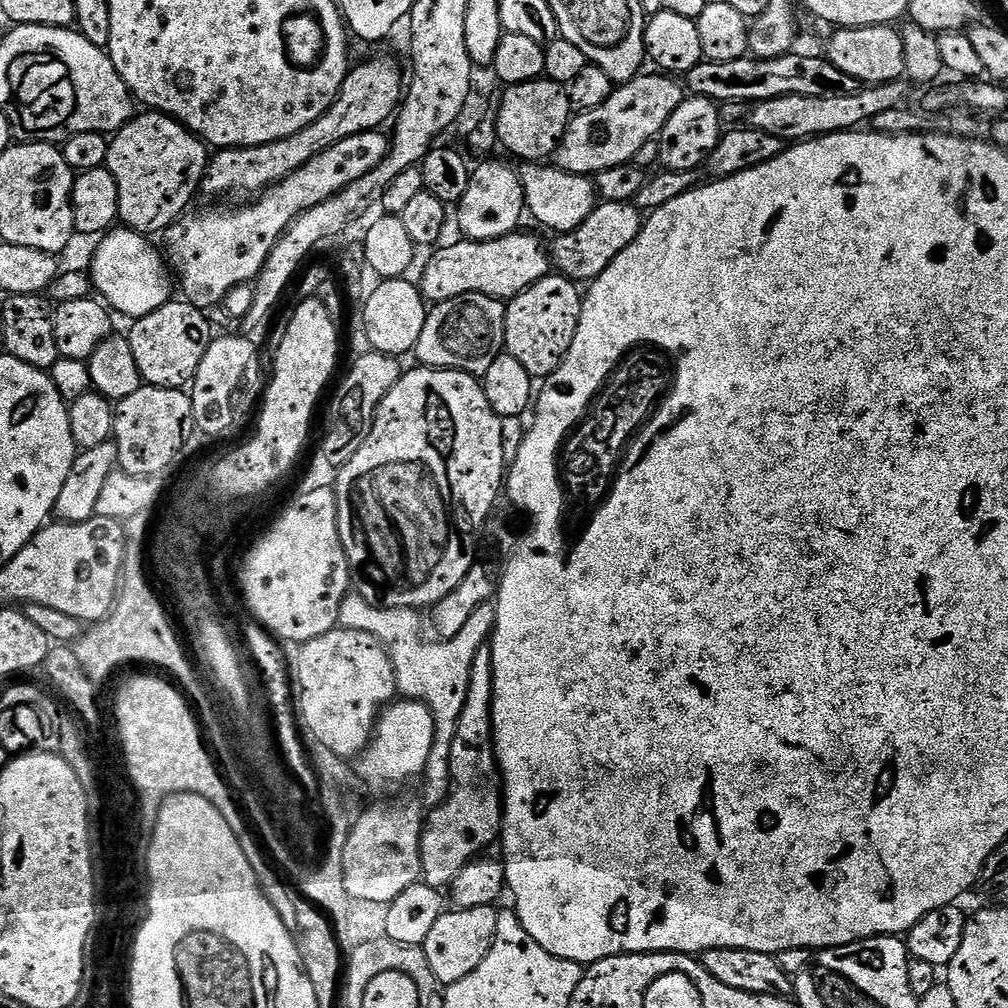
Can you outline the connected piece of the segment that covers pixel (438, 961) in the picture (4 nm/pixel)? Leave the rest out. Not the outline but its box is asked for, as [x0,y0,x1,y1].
[422,905,498,986]

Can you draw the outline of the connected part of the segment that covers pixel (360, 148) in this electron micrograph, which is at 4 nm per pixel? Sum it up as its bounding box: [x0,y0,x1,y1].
[163,130,390,310]

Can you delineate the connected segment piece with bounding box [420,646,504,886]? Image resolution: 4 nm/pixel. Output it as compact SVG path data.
M483 646L474 654L474 666L470 666L470 691L466 693L466 703L458 717L458 726L454 729L454 742L450 742L450 790L444 803L437 804L427 813L424 821L424 833L420 839L420 866L422 876L433 886L448 886L466 865L473 863L481 855L483 848L497 843L500 830L504 826L504 801L502 784L494 775L497 771L496 752L492 748L492 650Z

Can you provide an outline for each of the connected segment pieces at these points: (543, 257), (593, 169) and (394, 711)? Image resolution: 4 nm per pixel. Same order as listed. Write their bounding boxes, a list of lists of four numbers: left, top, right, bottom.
[[418,230,549,302],[554,74,686,177],[360,699,434,784]]

